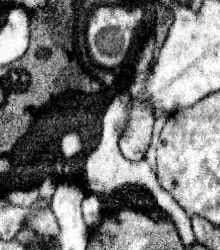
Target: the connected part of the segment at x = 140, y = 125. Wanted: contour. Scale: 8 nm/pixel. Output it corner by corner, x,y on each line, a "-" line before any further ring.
146,99
146,101
134,103
134,109
130,113
132,113
130,127
120,137
120,151
130,161
142,161
144,151
150,145
150,137
152,137
154,111
150,107
150,101

